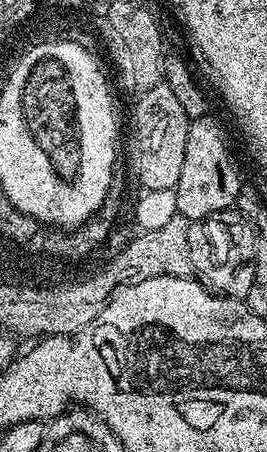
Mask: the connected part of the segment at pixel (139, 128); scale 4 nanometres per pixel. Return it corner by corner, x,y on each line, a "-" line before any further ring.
168,85
156,88
147,96
139,116
128,121
130,141
125,141
124,156
130,163
130,172
145,191
168,190
180,182
180,169
184,166
184,145
190,129
188,114
180,107
180,101

